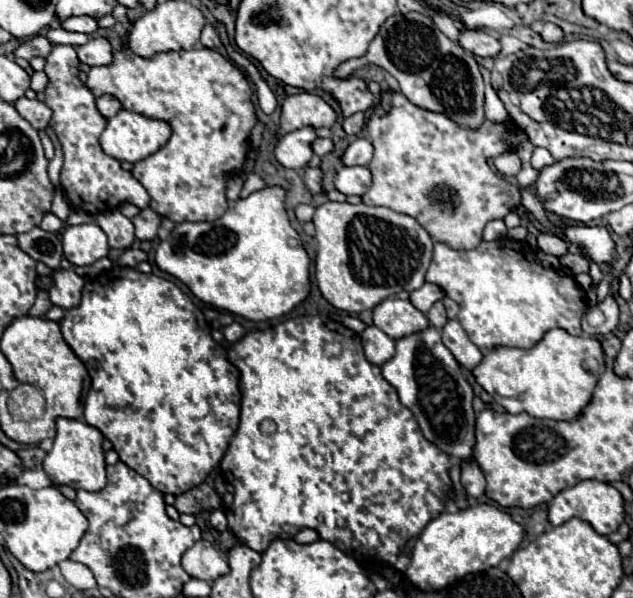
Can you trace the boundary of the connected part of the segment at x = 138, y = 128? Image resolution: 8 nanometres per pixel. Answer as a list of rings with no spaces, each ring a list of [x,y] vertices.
[[[121,109],[115,117],[109,119],[99,141],[101,141],[101,147],[107,155],[111,155],[119,161],[137,163],[137,161],[149,157],[151,153],[159,151],[169,141],[169,137],[171,137],[171,125],[165,119],[149,119],[149,117],[139,115],[135,111]]]

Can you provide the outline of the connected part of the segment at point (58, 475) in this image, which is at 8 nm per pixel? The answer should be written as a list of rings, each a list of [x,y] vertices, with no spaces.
[[[57,417],[55,423],[57,423],[57,435],[53,441],[53,449],[47,453],[43,461],[43,469],[49,475],[51,483],[69,485],[73,489],[85,489],[85,491],[101,491],[107,485],[101,431],[91,427],[89,423],[83,423],[81,419]]]

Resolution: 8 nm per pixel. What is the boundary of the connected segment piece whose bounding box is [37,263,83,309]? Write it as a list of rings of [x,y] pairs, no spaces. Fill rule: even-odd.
[[[37,263],[37,273],[41,277],[51,277],[53,285],[49,289],[49,299],[53,305],[61,309],[77,307],[81,301],[81,289],[83,289],[83,277],[79,277],[75,271],[65,269],[49,269],[41,263]]]

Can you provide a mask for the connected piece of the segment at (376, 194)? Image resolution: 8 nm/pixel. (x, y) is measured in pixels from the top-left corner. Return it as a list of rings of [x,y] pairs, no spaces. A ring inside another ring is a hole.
[[[389,93],[383,95],[383,105],[379,105],[367,121],[367,131],[375,147],[375,155],[369,163],[373,185],[369,187],[365,197],[371,201],[371,205],[389,207],[397,213],[405,213],[417,219],[417,223],[435,241],[445,243],[451,249],[475,249],[481,243],[485,225],[493,219],[503,219],[507,211],[515,211],[521,203],[519,189],[509,185],[487,163],[487,159],[491,159],[493,155],[501,155],[511,147],[505,139],[505,125],[485,121],[479,131],[469,131],[455,125],[449,117],[441,113],[431,113],[415,107],[401,93]],[[443,189],[449,191],[449,195],[441,197]]]

